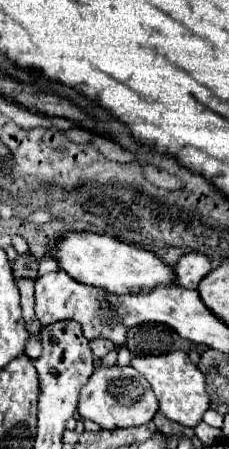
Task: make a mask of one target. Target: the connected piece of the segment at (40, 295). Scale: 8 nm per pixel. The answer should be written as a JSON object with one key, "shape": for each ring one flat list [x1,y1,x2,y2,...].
{"shape":[[64,271,46,273,36,279,36,317,42,325,50,325,64,319,76,319,84,327,84,335,88,339,94,337,106,337,116,345,126,343,126,327,122,323,104,323,104,315,110,311,108,303,104,303,104,289,80,285,74,279,70,279]]}

